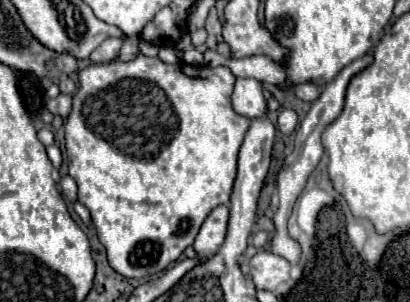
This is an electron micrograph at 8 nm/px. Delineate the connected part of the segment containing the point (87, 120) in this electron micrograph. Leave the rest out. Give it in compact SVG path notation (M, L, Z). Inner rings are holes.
M138 55L134 61L126 61L126 63L110 61L104 65L88 65L86 69L82 69L78 73L80 87L78 87L76 95L72 97L72 111L64 125L68 173L74 177L76 185L78 185L78 201L88 207L92 223L98 233L98 239L106 247L108 265L122 277L144 279L144 277L162 273L170 263L174 263L184 253L186 247L190 247L194 243L194 239L200 231L200 225L204 223L208 213L214 207L228 203L232 183L236 177L238 151L240 151L244 135L250 127L250 119L234 113L234 109L232 109L230 95L234 89L234 81L236 81L236 77L232 75L232 71L228 67L214 67L214 69L212 67L192 67L192 65L186 67L184 63L168 65L168 63L160 61L158 57L144 57L144 55Z

